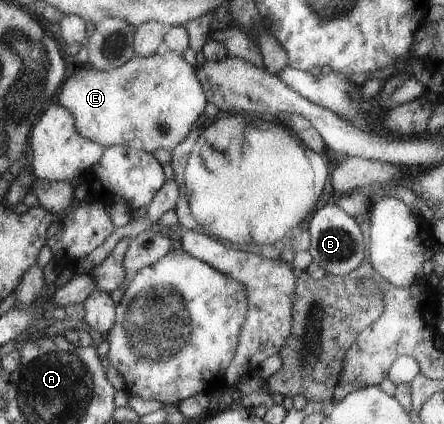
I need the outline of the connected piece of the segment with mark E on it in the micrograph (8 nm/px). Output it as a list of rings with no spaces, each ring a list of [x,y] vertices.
[[[162,50],[147,57],[135,54],[126,64],[109,71],[101,71],[88,64],[82,66],[62,84],[55,101],[74,113],[79,133],[88,140],[101,144],[105,149],[124,145],[153,153],[159,148],[173,151],[193,131],[209,99],[197,77],[196,66],[186,62],[182,53]]]

